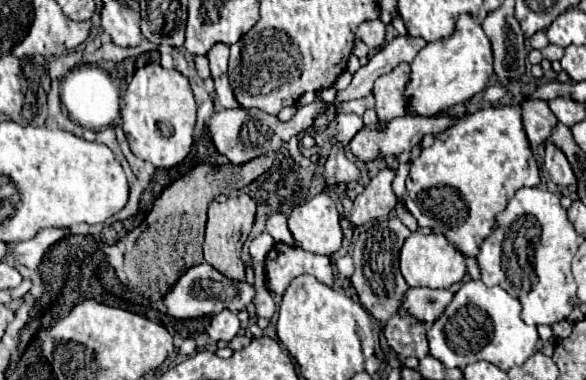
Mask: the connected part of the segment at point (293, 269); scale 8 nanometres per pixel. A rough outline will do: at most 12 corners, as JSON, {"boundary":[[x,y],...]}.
{"boundary":[[275,243],[265,285],[283,295],[303,273],[335,285],[329,257]]}

